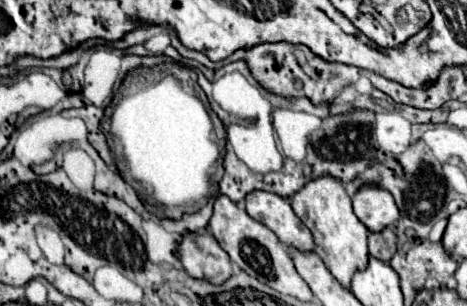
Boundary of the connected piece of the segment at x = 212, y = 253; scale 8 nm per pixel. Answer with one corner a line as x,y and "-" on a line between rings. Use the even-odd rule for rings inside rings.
188,234
178,246
182,266
192,278
206,280
210,284
224,284
232,276
232,262
228,254
214,242
214,238
204,234
204,250
196,244
198,234

